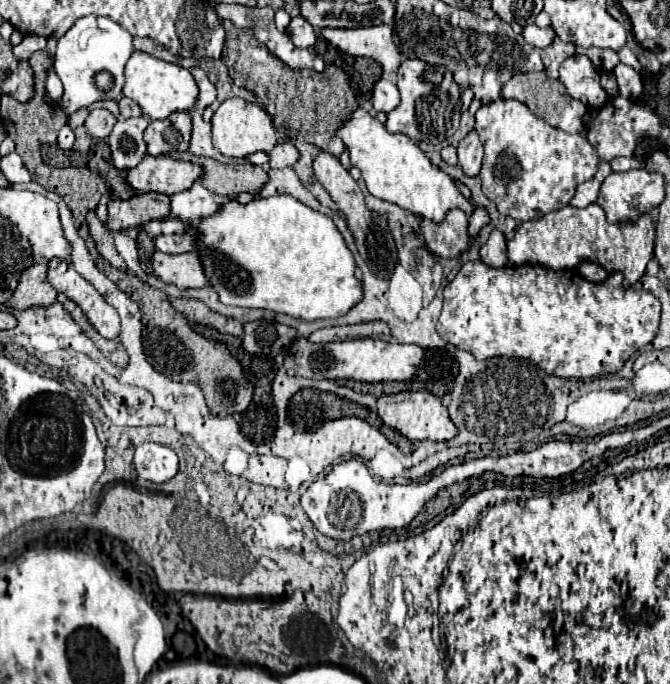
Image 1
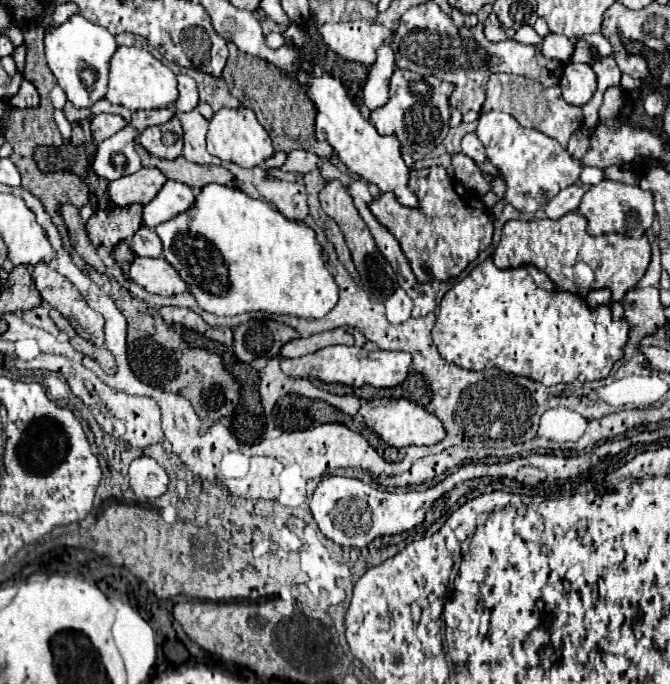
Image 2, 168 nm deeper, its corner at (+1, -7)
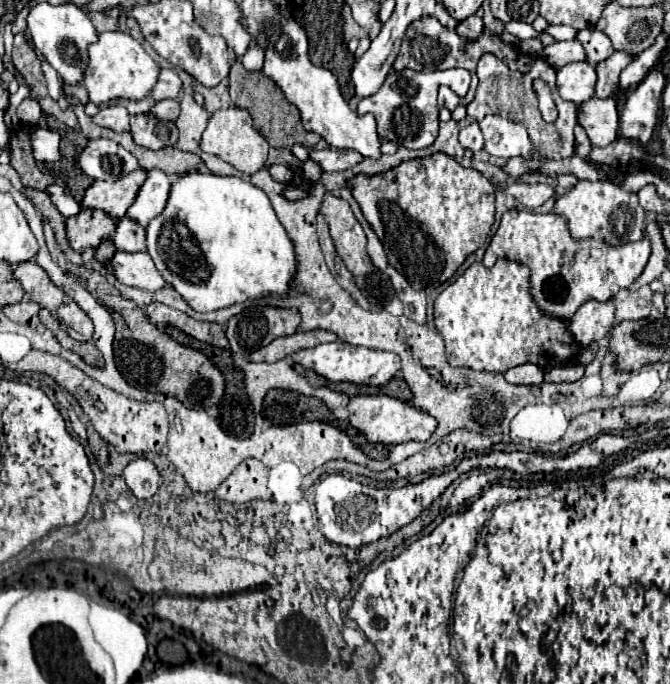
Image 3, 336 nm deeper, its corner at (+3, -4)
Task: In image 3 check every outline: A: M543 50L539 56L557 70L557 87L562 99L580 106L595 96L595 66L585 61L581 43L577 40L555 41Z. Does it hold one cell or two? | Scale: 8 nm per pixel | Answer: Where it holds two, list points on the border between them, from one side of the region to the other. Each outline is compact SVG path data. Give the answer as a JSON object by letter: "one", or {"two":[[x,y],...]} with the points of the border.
{"A":{"two":[[584,60],[567,62],[557,70]]}}

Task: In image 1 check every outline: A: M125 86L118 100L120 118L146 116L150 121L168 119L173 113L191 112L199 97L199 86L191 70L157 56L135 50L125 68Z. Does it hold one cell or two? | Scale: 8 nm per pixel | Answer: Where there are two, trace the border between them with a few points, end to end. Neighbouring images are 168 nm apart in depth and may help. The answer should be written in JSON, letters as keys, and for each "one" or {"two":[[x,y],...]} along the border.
{"A":{"two":[[122,96],[130,98],[141,109],[143,114]]}}

